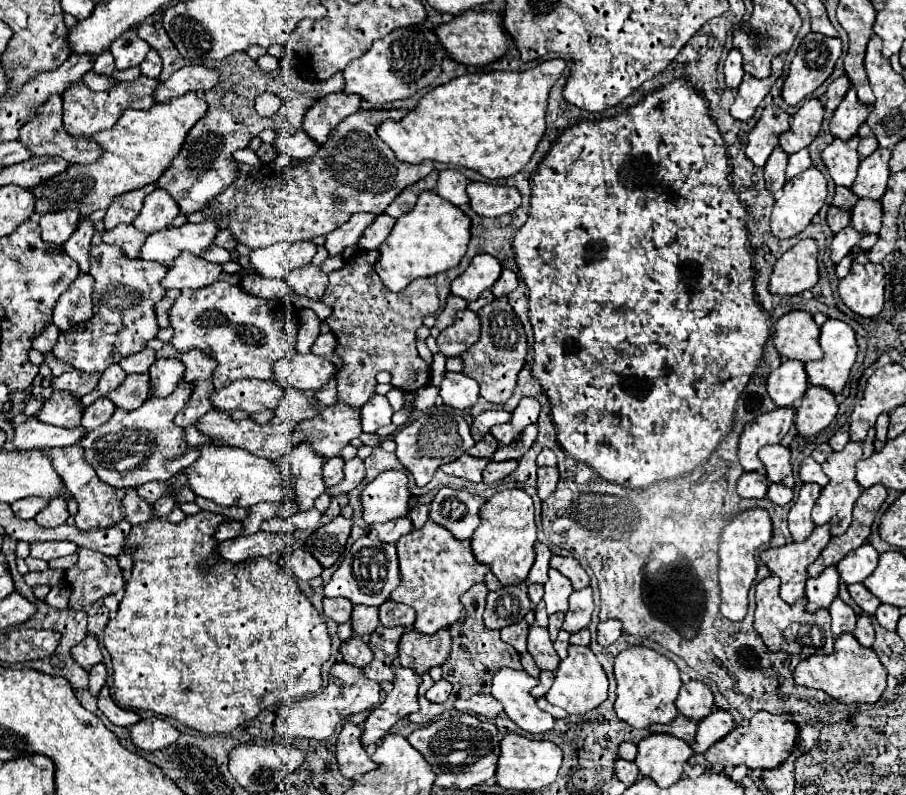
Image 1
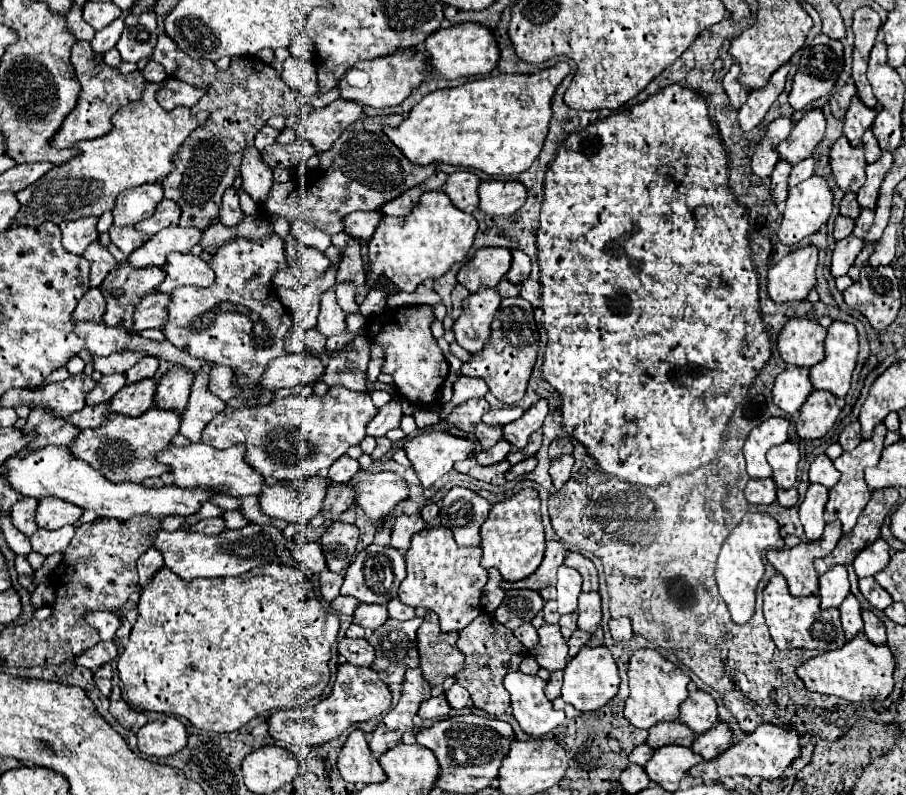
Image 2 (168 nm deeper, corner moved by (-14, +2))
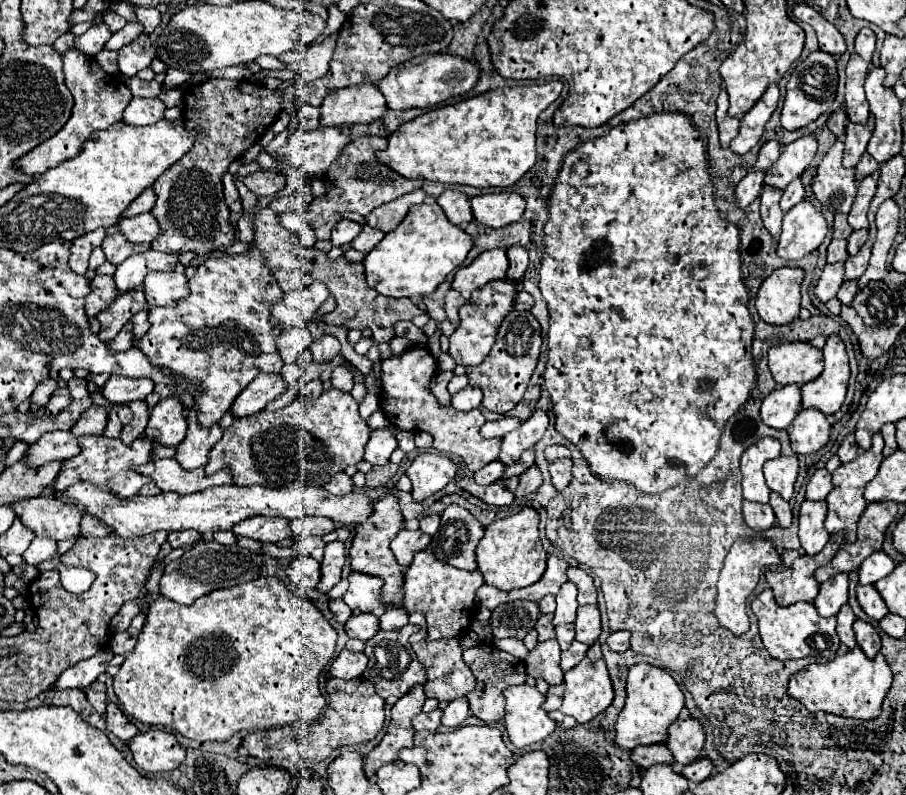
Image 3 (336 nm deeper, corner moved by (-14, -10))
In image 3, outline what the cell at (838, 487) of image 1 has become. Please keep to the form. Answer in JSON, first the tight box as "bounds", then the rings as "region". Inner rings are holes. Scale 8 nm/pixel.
{"bounds":[826,434,884,542],"region":[[[874,434],[872,436],[872,448],[866,450],[866,452],[860,452],[852,462],[848,464],[842,464],[840,468],[836,468],[832,472],[832,484],[834,484],[834,490],[830,492],[830,496],[826,498],[828,502],[828,516],[826,516],[826,530],[830,534],[836,534],[836,532],[844,532],[844,538],[848,542],[854,542],[856,540],[856,524],[862,516],[862,512],[866,510],[866,500],[862,496],[864,492],[864,486],[876,476],[884,456],[882,456],[882,448],[884,448],[884,440],[880,434]]]}

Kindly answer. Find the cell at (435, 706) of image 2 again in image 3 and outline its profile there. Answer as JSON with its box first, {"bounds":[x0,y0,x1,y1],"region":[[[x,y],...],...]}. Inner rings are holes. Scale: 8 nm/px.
{"bounds":[412,708,442,730],"region":[[[438,708],[438,710],[434,710],[434,712],[430,712],[430,714],[426,714],[426,712],[420,712],[418,716],[414,716],[414,720],[412,720],[412,726],[416,728],[416,730],[438,730],[440,728],[440,722],[442,720],[442,710]]]}

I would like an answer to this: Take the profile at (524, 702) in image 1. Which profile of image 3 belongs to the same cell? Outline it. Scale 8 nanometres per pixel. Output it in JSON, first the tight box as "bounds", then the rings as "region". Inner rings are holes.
{"bounds":[504,686,558,748],"region":[[[508,686],[504,690],[504,700],[504,726],[516,748],[538,744],[556,730],[558,724],[542,708],[544,694],[540,694],[534,686]]]}

